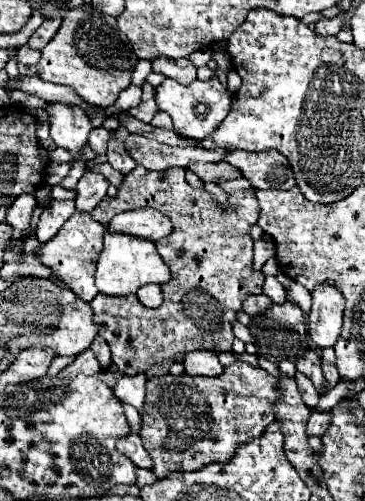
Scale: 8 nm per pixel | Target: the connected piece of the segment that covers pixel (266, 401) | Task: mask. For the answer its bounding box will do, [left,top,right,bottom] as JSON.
[139,361,279,479]

